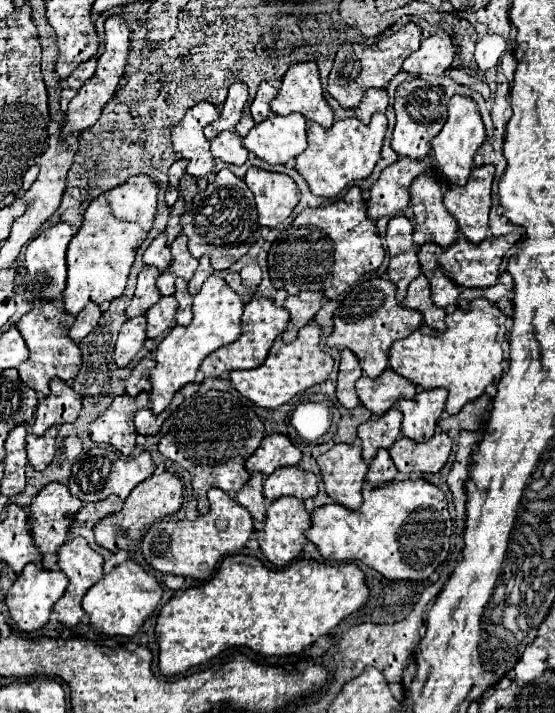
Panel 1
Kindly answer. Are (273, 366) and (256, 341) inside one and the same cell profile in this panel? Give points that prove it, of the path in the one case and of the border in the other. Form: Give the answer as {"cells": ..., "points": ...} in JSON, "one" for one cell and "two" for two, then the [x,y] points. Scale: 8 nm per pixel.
{"cells":"two","points":[[228,376],[235,370],[253,369],[261,366],[265,362],[265,358],[269,354],[269,350],[275,343],[275,340],[281,338]]}

